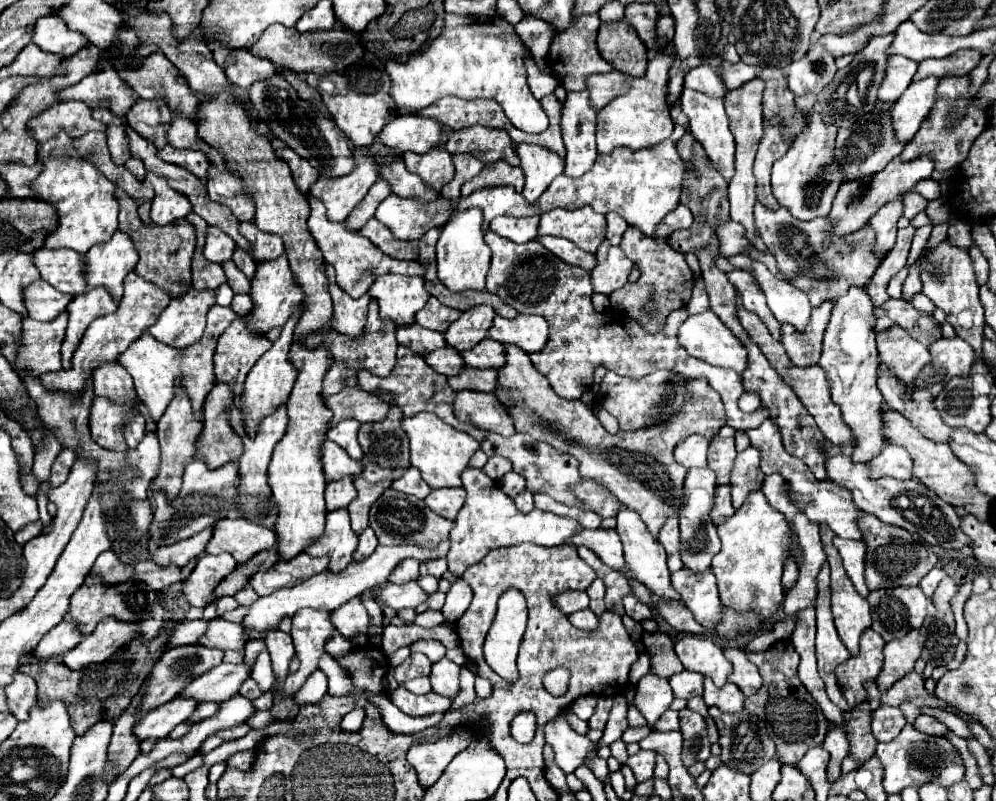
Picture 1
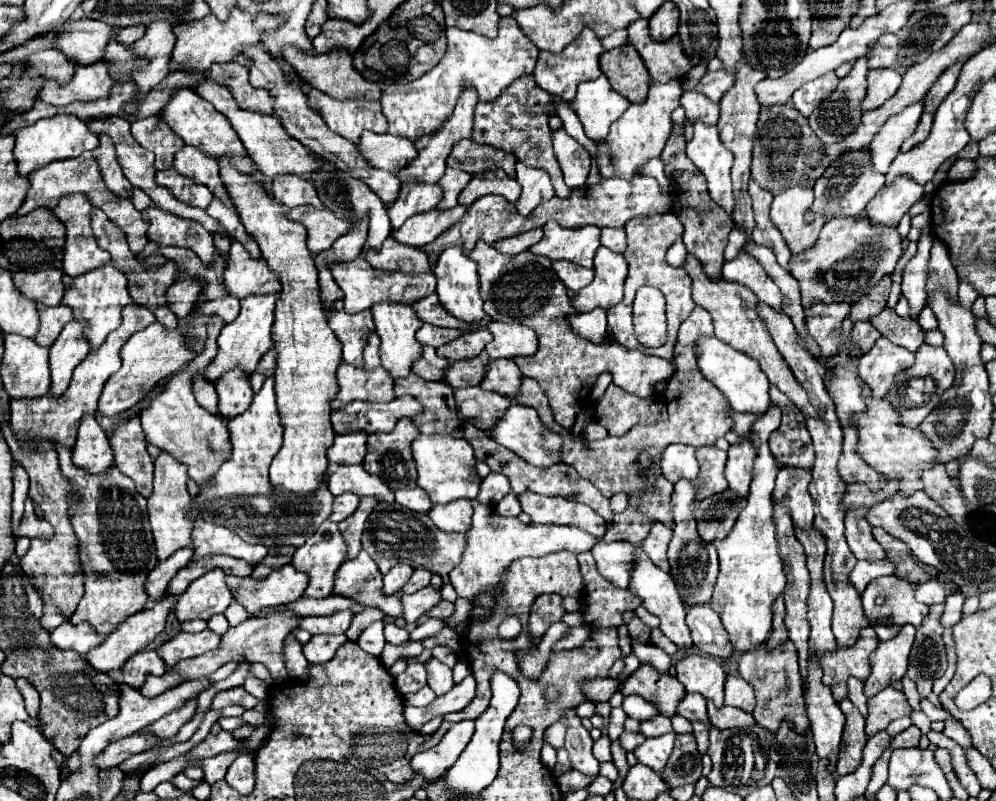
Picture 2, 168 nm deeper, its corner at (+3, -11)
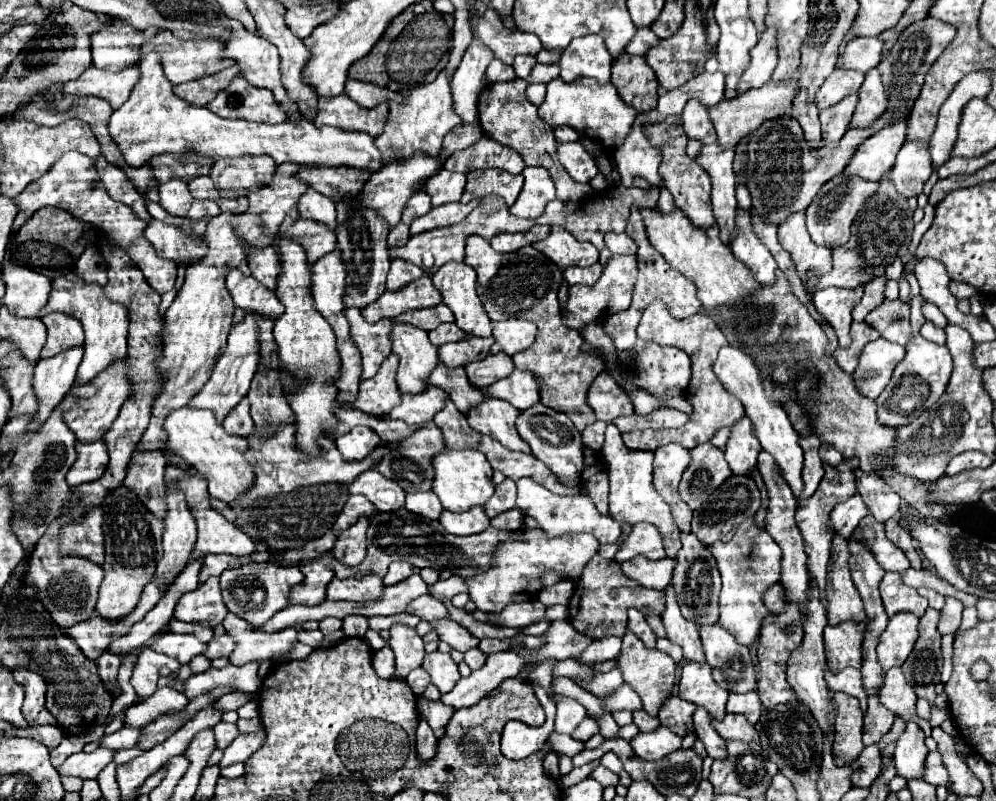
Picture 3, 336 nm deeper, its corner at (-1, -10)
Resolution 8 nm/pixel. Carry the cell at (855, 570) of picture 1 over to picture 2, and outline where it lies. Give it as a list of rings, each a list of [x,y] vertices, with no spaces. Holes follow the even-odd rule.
[[[857,561],[857,565],[849,573],[849,581],[857,589],[857,593],[863,593],[873,579],[883,575],[893,575],[893,565],[889,565],[889,561]]]

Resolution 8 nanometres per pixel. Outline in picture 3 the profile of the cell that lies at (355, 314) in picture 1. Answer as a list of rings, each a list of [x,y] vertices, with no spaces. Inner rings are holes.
[[[345,310],[345,316],[351,324],[353,344],[359,348],[359,354],[363,358],[363,380],[371,378],[375,376],[383,360],[391,354],[391,320],[379,320],[375,324],[369,324],[363,320],[359,310]]]

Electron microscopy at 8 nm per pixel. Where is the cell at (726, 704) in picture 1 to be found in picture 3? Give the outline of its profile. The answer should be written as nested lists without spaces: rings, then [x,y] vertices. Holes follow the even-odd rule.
[[[727,714],[721,722],[713,722],[713,728],[725,740],[741,740],[745,744],[759,740],[759,734],[755,732],[755,728],[741,714]]]

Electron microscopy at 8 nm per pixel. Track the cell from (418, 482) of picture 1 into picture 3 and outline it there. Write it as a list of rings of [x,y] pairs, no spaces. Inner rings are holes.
[[[433,492],[407,494],[407,504],[405,504],[405,508],[407,508],[409,512],[419,514],[419,516],[425,516],[425,518],[429,518],[429,520],[439,520],[441,512],[445,510]]]

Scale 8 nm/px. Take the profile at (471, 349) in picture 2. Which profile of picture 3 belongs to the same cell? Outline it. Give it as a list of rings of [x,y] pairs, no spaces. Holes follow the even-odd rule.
[[[467,336],[461,342],[453,344],[443,344],[439,348],[439,360],[447,368],[457,368],[457,366],[467,366],[471,362],[483,360],[489,354],[489,348],[493,346],[493,338],[477,338],[477,336]]]

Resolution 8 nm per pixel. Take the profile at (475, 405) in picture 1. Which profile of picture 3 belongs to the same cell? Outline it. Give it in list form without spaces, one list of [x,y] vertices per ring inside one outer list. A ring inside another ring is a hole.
[[[539,402],[533,408],[529,408],[529,410],[519,414],[517,430],[519,430],[521,438],[531,446],[533,456],[539,458],[541,462],[545,462],[545,466],[557,478],[561,478],[561,484],[565,484],[565,486],[569,484],[573,488],[573,484],[581,482],[581,472],[585,468],[585,464],[583,464],[581,432],[575,430],[573,422],[565,414],[561,414],[561,412],[553,410],[553,408],[547,408],[547,406],[543,406]]]

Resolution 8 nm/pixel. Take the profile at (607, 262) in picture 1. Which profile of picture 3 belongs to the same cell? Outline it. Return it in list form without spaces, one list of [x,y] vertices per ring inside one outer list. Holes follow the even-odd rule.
[[[613,256],[605,266],[601,278],[593,286],[569,286],[569,296],[563,306],[563,324],[573,330],[583,330],[591,322],[603,322],[607,316],[627,310],[631,304],[633,284],[637,280],[637,258],[635,256]]]

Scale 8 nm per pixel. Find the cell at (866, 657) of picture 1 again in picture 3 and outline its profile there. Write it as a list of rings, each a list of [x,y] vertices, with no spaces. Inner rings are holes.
[[[845,622],[837,626],[825,626],[823,640],[827,650],[827,666],[831,672],[841,672],[847,666],[861,668],[861,642],[865,622]]]

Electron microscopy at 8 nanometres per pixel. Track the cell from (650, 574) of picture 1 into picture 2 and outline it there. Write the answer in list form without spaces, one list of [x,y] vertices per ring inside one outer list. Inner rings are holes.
[[[635,543],[633,545],[633,569],[631,569],[631,583],[629,583],[629,591],[633,595],[637,595],[641,601],[643,601],[643,607],[657,615],[661,619],[661,625],[659,629],[663,631],[665,637],[669,637],[677,647],[691,647],[693,641],[691,641],[691,635],[689,635],[689,627],[685,623],[685,607],[681,603],[681,597],[677,593],[677,587],[671,579],[669,573],[657,569],[657,565],[653,565],[653,561],[649,561],[645,549],[641,549],[641,543]]]

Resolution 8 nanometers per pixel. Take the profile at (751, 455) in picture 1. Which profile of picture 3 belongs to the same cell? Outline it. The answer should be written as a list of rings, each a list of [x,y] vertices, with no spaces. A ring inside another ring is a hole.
[[[743,416],[737,424],[731,426],[731,436],[723,452],[731,472],[737,476],[747,476],[749,470],[757,464],[757,454],[761,452],[761,444],[753,434],[751,420],[747,416]]]

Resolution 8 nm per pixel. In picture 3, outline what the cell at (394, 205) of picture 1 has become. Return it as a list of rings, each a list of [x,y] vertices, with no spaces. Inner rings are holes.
[[[471,200],[467,204],[461,204],[461,202],[455,202],[455,204],[445,204],[445,206],[437,206],[437,208],[431,208],[431,212],[427,212],[425,216],[413,220],[411,224],[411,234],[421,234],[421,232],[427,232],[427,230],[435,230],[435,228],[443,228],[443,226],[451,226],[451,224],[457,224],[461,222],[463,218],[467,218],[467,214],[477,208],[479,200]]]

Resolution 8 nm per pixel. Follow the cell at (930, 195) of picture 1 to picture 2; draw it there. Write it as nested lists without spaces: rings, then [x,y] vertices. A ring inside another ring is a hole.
[[[899,177],[889,187],[885,187],[867,207],[871,225],[885,225],[895,229],[901,217],[925,197],[925,189],[913,179]]]

